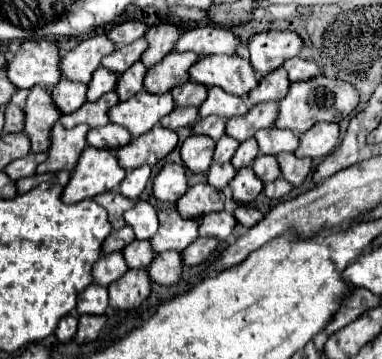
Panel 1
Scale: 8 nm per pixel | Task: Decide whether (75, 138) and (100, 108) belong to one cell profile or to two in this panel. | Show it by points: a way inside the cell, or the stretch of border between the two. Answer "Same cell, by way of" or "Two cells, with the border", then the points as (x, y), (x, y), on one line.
Two cells, with the border (59, 121), (65, 128), (68, 129), (74, 128), (79, 124), (89, 125), (90, 128)

